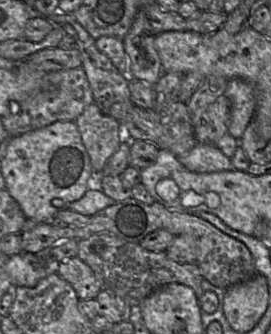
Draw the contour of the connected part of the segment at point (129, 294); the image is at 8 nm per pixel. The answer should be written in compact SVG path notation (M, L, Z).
M102 232L78 241L77 257L92 269L102 290L112 290L134 308L138 308L156 289L170 283L191 287L204 312L212 314L218 308L216 293L202 289L201 282L204 277L198 265L176 262L170 259L165 251L152 252L144 249L139 243L127 242L112 233Z

